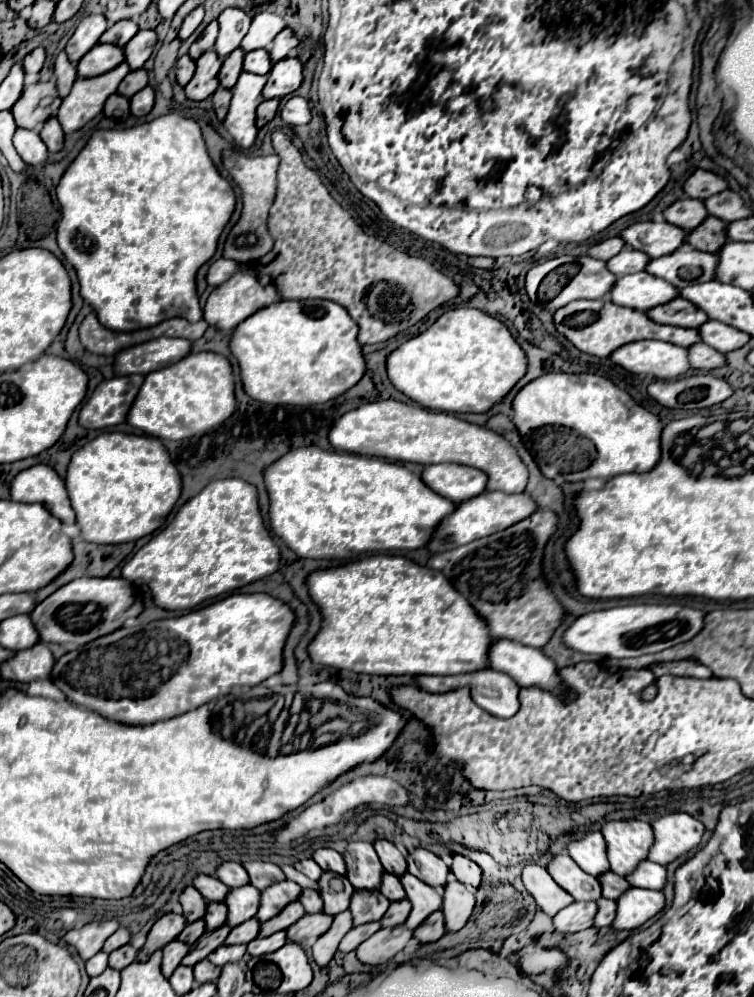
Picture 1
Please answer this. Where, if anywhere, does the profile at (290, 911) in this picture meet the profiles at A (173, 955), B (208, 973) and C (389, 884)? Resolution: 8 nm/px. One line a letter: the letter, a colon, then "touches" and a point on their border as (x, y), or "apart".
A: apart
B: apart
C: apart

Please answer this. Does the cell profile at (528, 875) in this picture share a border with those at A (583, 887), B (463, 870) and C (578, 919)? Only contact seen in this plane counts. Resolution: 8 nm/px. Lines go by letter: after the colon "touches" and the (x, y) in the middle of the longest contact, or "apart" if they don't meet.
A: touches (559, 885)
B: apart
C: touches (563, 908)

